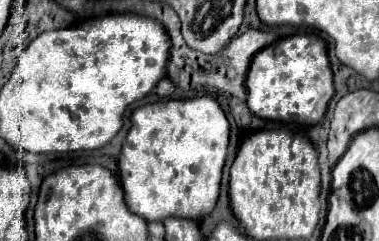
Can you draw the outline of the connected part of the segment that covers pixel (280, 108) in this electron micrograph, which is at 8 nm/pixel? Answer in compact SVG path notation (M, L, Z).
M298 34L279 40L253 56L247 74L247 106L265 120L291 120L317 124L333 98L333 72L325 40L313 34Z

